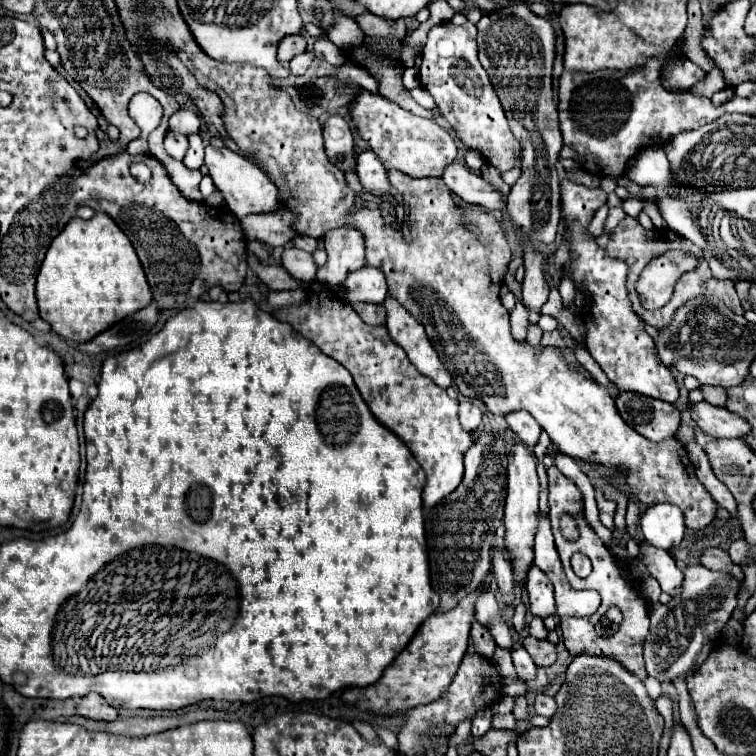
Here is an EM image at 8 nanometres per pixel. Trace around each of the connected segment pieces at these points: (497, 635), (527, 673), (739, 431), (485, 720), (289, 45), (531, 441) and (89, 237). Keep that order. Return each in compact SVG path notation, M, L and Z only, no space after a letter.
M498 619L490 627L490 633L492 633L492 637L494 637L494 641L496 641L498 647L508 649L508 651L512 649L512 633L510 633L510 627L504 623L504 619Z
M524 647L512 649L512 661L514 661L516 673L520 679L526 681L526 679L532 679L536 675L536 665Z
M706 401L690 405L692 419L712 439L742 439L752 429L740 415L730 413L726 407L714 407Z
M486 709L484 713L480 713L474 721L472 721L472 739L480 739L484 737L484 733L492 729L492 713L490 709Z
M288 35L278 43L278 61L288 63L294 55L306 51L306 39L303 36Z
M514 411L506 415L506 423L510 425L510 429L530 447L534 447L538 443L538 437L542 433L542 427L534 421L534 417L528 411Z
M94 213L92 219L74 217L72 221L68 221L68 225L60 231L60 235L52 241L38 271L36 299L40 317L48 321L58 335L76 343L84 343L90 341L100 331L108 329L112 323L144 309L152 301L152 291L130 239L114 223L110 215Z

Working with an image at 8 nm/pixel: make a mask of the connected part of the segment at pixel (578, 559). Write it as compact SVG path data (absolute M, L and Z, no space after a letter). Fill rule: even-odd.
M576 552L572 555L572 569L578 577L588 577L590 571L592 571L592 565L590 565L590 559L584 555L584 553Z

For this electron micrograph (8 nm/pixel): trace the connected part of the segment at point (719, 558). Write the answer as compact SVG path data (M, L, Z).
M710 547L702 553L702 565L708 567L708 569L714 569L714 571L728 571L732 577L736 577L738 581L744 579L744 571L740 565L732 563L730 559L730 553L726 549L720 549L720 547Z

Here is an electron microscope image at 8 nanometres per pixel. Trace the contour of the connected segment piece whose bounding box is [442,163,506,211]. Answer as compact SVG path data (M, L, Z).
M452 163L444 169L442 181L448 185L450 191L454 191L462 201L472 205L482 205L488 211L500 211L506 207L504 197L480 175L472 173L466 165Z

